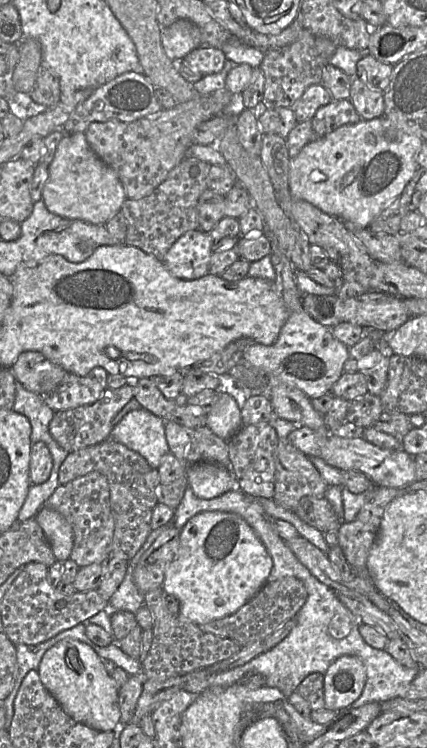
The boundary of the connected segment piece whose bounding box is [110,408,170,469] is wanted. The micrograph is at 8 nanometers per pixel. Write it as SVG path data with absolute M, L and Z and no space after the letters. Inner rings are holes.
M143 408L133 410L114 425L110 438L139 453L158 469L162 457L170 452L164 424L162 418Z

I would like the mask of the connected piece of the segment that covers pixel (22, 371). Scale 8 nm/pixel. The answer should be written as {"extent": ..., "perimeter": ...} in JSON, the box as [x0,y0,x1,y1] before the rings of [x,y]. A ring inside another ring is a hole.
{"extent":[10,351,68,396],"perimeter":[[[37,351],[22,352],[10,369],[27,391],[41,396],[51,394],[68,374]]]}

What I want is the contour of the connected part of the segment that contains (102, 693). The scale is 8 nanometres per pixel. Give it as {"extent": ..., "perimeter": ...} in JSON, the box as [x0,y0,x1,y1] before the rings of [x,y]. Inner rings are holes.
{"extent":[37,639,119,732],"perimeter":[[[63,639],[45,652],[37,672],[43,686],[73,720],[101,732],[119,729],[119,689],[90,646],[75,639]]]}

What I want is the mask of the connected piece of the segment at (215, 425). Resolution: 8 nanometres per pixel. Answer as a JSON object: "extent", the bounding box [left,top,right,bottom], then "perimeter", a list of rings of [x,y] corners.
{"extent":[206,393,242,441],"perimeter":[[[219,393],[217,401],[206,415],[206,427],[221,439],[229,441],[242,426],[241,408],[234,397]]]}

